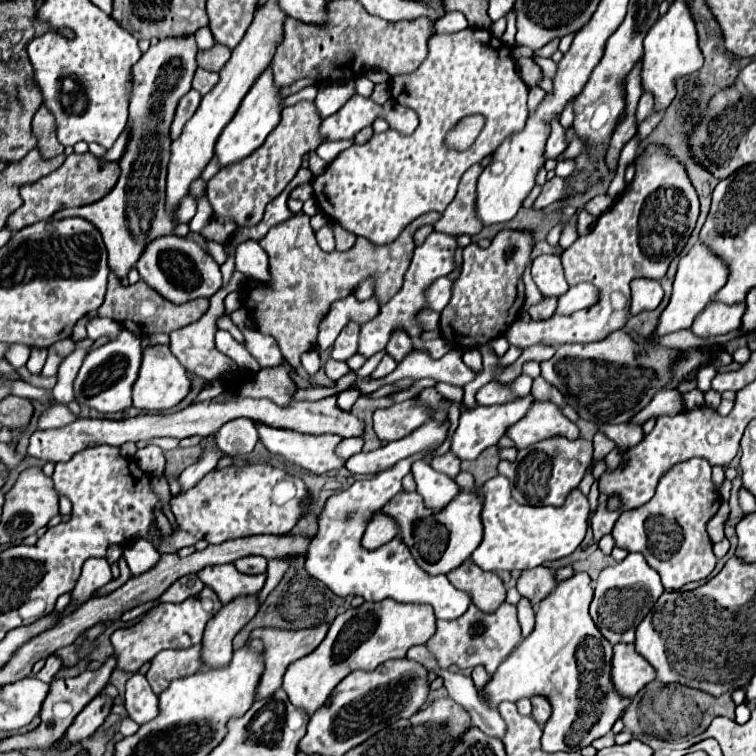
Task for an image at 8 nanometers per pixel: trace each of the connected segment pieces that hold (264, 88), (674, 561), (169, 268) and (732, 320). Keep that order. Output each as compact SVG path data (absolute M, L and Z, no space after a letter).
M270 68L256 80L256 84L250 88L250 92L246 94L246 98L242 100L238 112L234 114L234 118L228 122L228 126L222 130L216 148L214 148L214 156L220 162L220 168L230 166L234 162L240 162L242 158L250 156L254 150L258 150L266 136L276 128L276 124L280 122L280 96L278 96L278 88L272 84L272 72Z
M692 458L676 464L662 476L656 494L640 508L624 510L614 524L612 536L618 548L640 552L648 564L658 570L668 592L682 588L688 582L704 580L716 566L712 540L706 532L706 522L720 506L720 494L712 484L712 466L702 458Z
M176 234L152 240L152 244L144 248L144 256L140 256L140 260L136 262L136 270L150 288L160 292L174 304L184 304L194 298L210 298L222 284L220 266L216 264L216 260L198 244Z
M712 300L696 316L696 320L694 320L690 330L702 340L712 338L712 336L722 336L722 334L728 334L728 332L740 328L742 314L744 314L744 304L728 306L728 304Z

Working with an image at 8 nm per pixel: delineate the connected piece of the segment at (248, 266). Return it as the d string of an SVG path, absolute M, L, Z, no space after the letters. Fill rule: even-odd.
M246 240L236 248L236 270L258 282L268 282L268 256L256 240Z

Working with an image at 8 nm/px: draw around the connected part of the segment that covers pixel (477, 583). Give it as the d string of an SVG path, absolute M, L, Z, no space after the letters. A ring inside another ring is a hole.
M466 560L446 576L458 590L468 592L472 596L472 604L476 604L482 612L494 612L506 600L506 588L502 580L494 572L476 568L472 560Z

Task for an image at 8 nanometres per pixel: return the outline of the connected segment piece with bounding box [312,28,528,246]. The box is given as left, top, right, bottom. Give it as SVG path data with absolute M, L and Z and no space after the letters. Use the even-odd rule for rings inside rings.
M466 28L462 30L462 34L460 32L450 36L434 34L428 46L430 46L430 54L416 72L394 76L390 82L392 98L398 104L418 112L420 124L416 132L412 136L404 136L396 130L388 130L382 134L374 134L366 144L352 144L350 148L340 152L338 158L332 160L326 166L326 170L312 182L314 198L320 210L332 220L338 220L346 230L364 236L376 246L384 246L396 240L400 232L420 214L432 210L444 212L446 206L456 196L460 176L466 172L466 168L482 162L482 158L492 154L508 136L520 132L520 128L524 128L528 118L528 108L526 108L528 86L518 76L510 48L492 32L480 28ZM466 106L468 106L468 114L484 114L486 126L464 154L450 154L450 150L444 146L444 136L460 118L466 116Z

